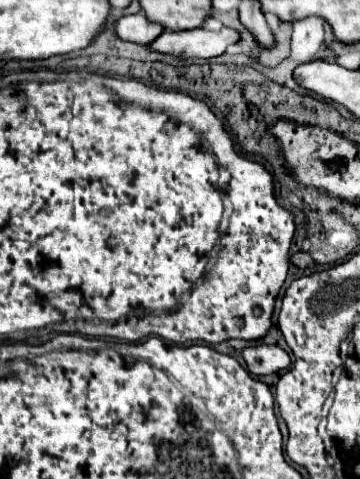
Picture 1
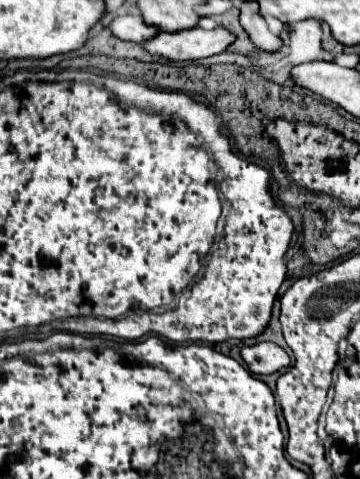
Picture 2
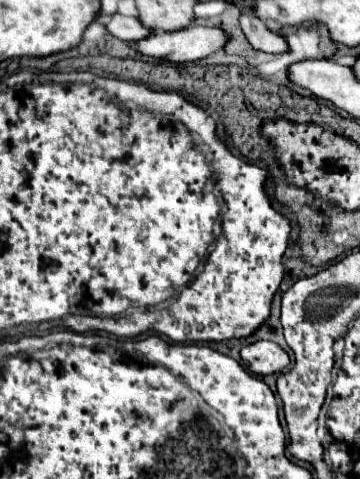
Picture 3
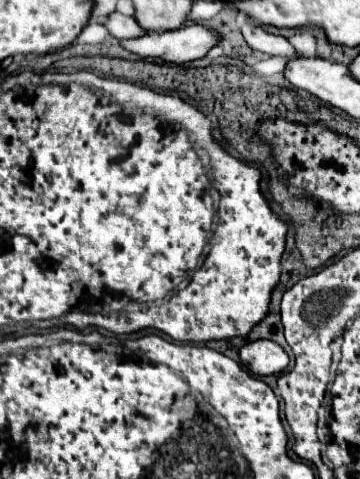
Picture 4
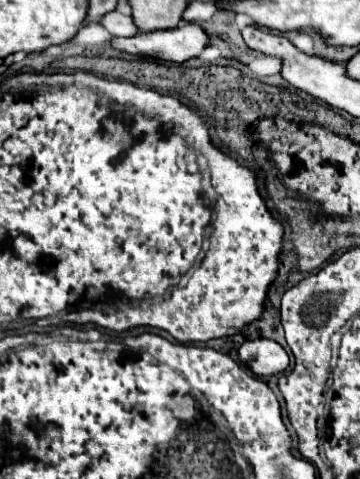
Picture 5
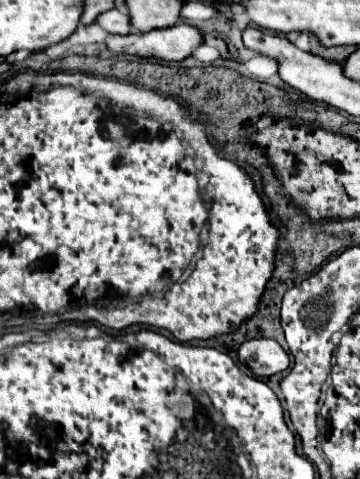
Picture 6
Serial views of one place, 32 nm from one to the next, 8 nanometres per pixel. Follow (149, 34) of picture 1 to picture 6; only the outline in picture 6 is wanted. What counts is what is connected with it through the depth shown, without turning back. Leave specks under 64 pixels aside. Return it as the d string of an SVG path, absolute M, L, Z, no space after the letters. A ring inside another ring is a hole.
M116 8L104 12L104 14L96 20L96 24L100 24L100 26L102 26L104 30L108 30L110 34L126 36L126 34L132 34L132 32L134 32L134 28L132 28L132 24L130 24L130 18L124 16L124 14L120 14Z

